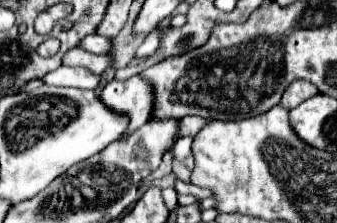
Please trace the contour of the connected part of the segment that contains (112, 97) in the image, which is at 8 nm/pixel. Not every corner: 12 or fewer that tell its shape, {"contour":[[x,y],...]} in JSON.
{"contour":[[111,80],[101,100],[131,116],[125,136],[153,118],[153,84]]}

